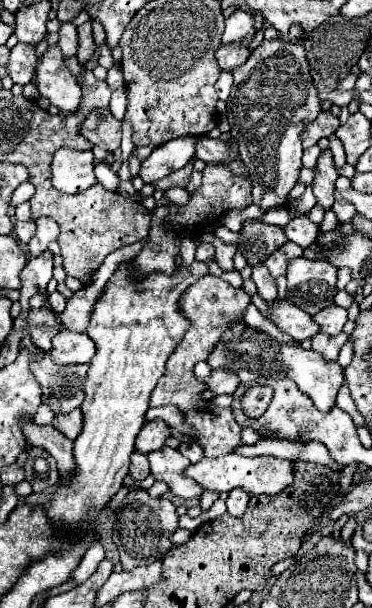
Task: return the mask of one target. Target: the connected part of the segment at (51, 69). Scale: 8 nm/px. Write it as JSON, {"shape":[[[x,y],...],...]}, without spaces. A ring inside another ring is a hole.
{"shape":[[[58,45],[46,49],[36,65],[36,85],[42,97],[66,113],[74,113],[80,105],[80,85],[64,65],[64,55]]]}

